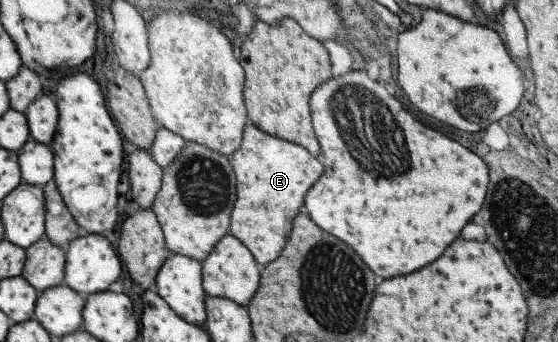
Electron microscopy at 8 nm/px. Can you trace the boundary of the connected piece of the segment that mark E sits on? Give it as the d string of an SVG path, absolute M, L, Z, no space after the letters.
M250 123L243 128L241 144L228 156L236 180L236 198L229 212L229 233L247 248L259 266L275 260L286 243L287 236L291 233L291 222L295 214L303 205L303 196L311 184L321 176L323 166L316 157L297 143L268 135L255 128Z

